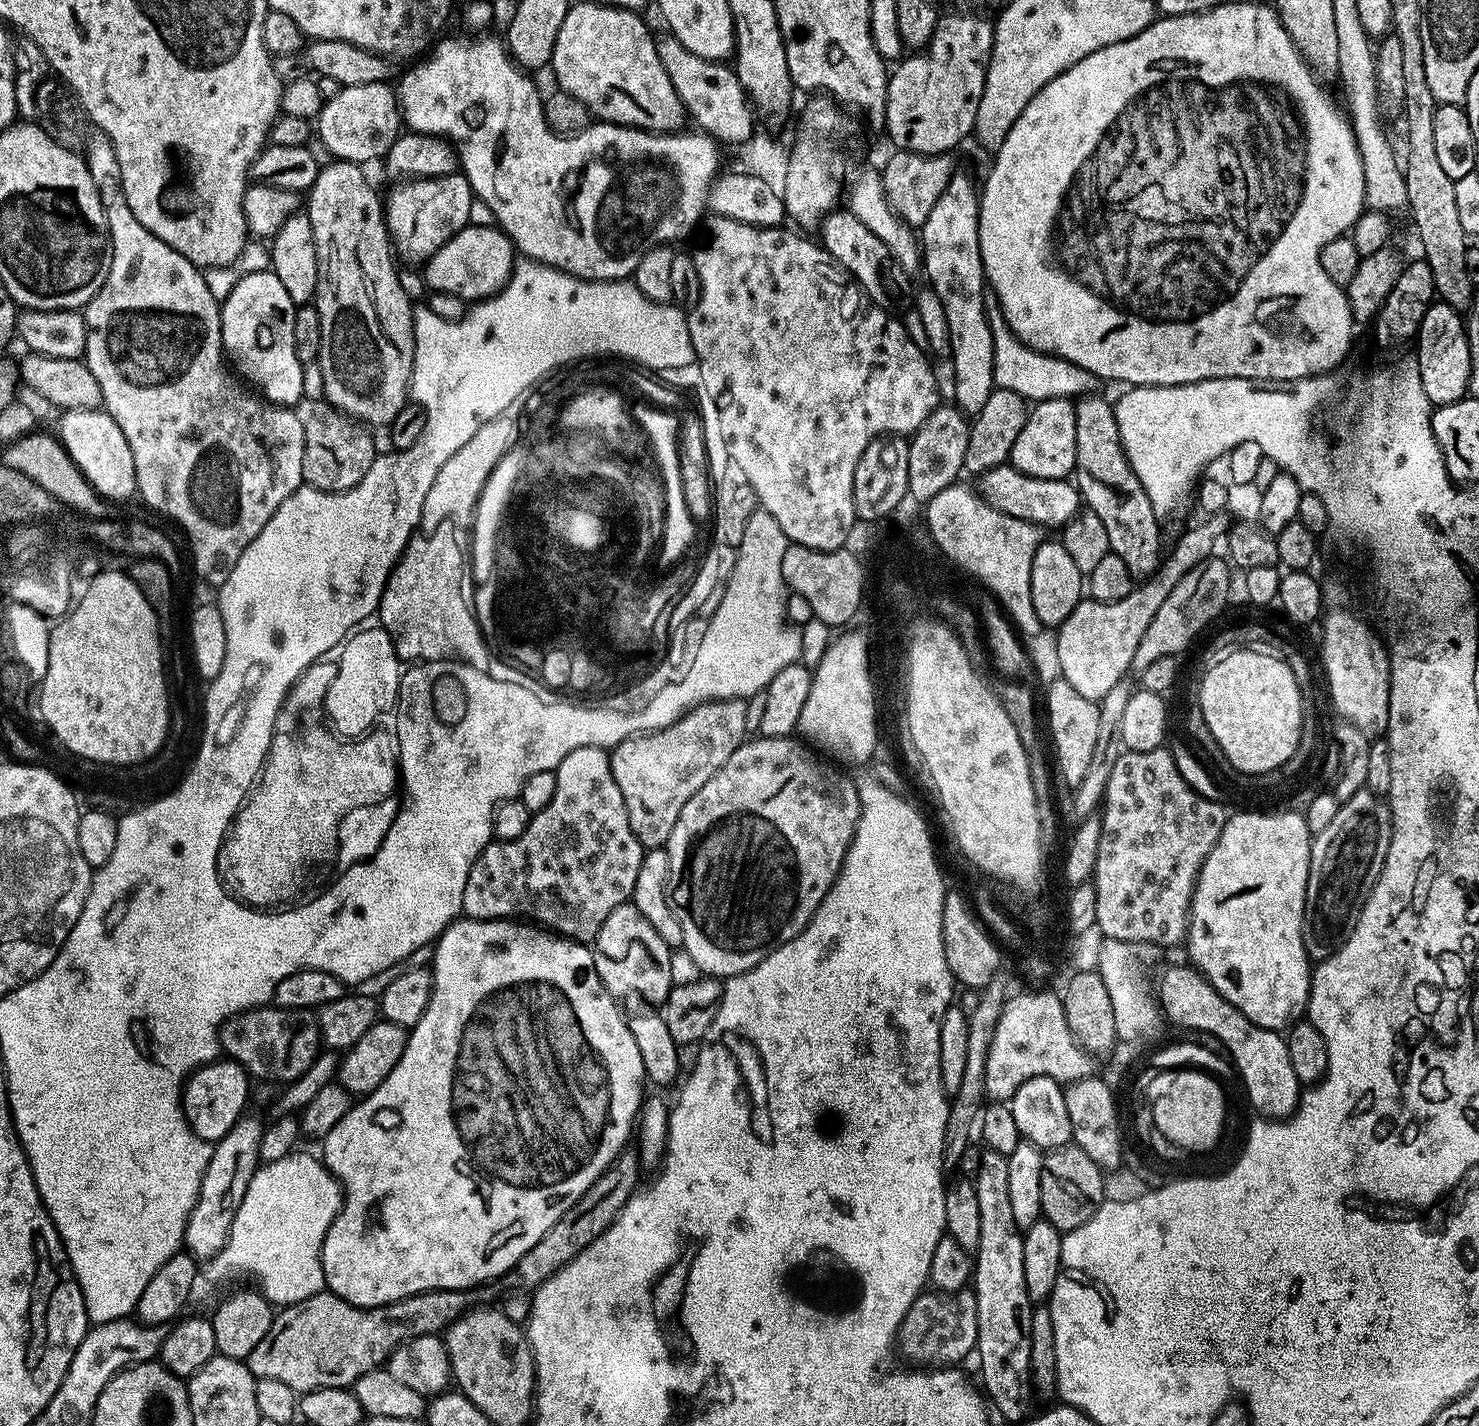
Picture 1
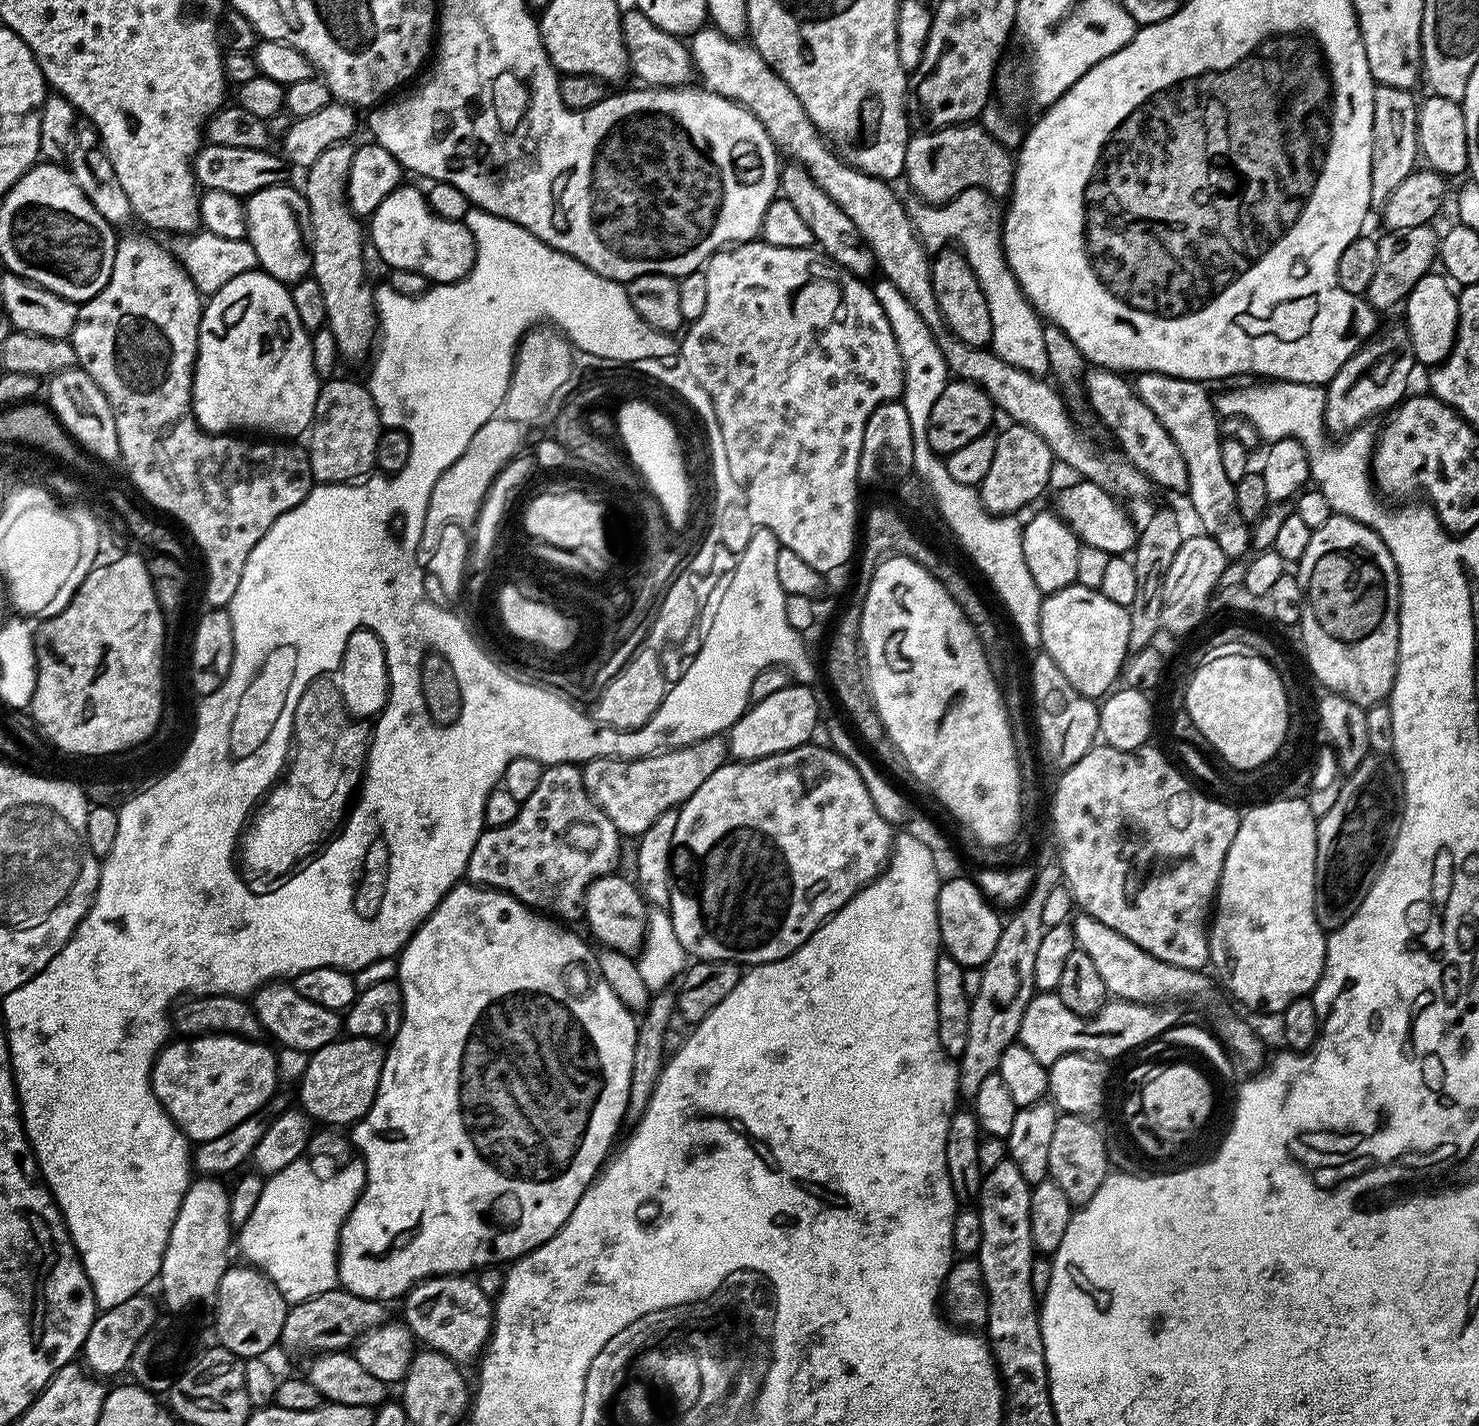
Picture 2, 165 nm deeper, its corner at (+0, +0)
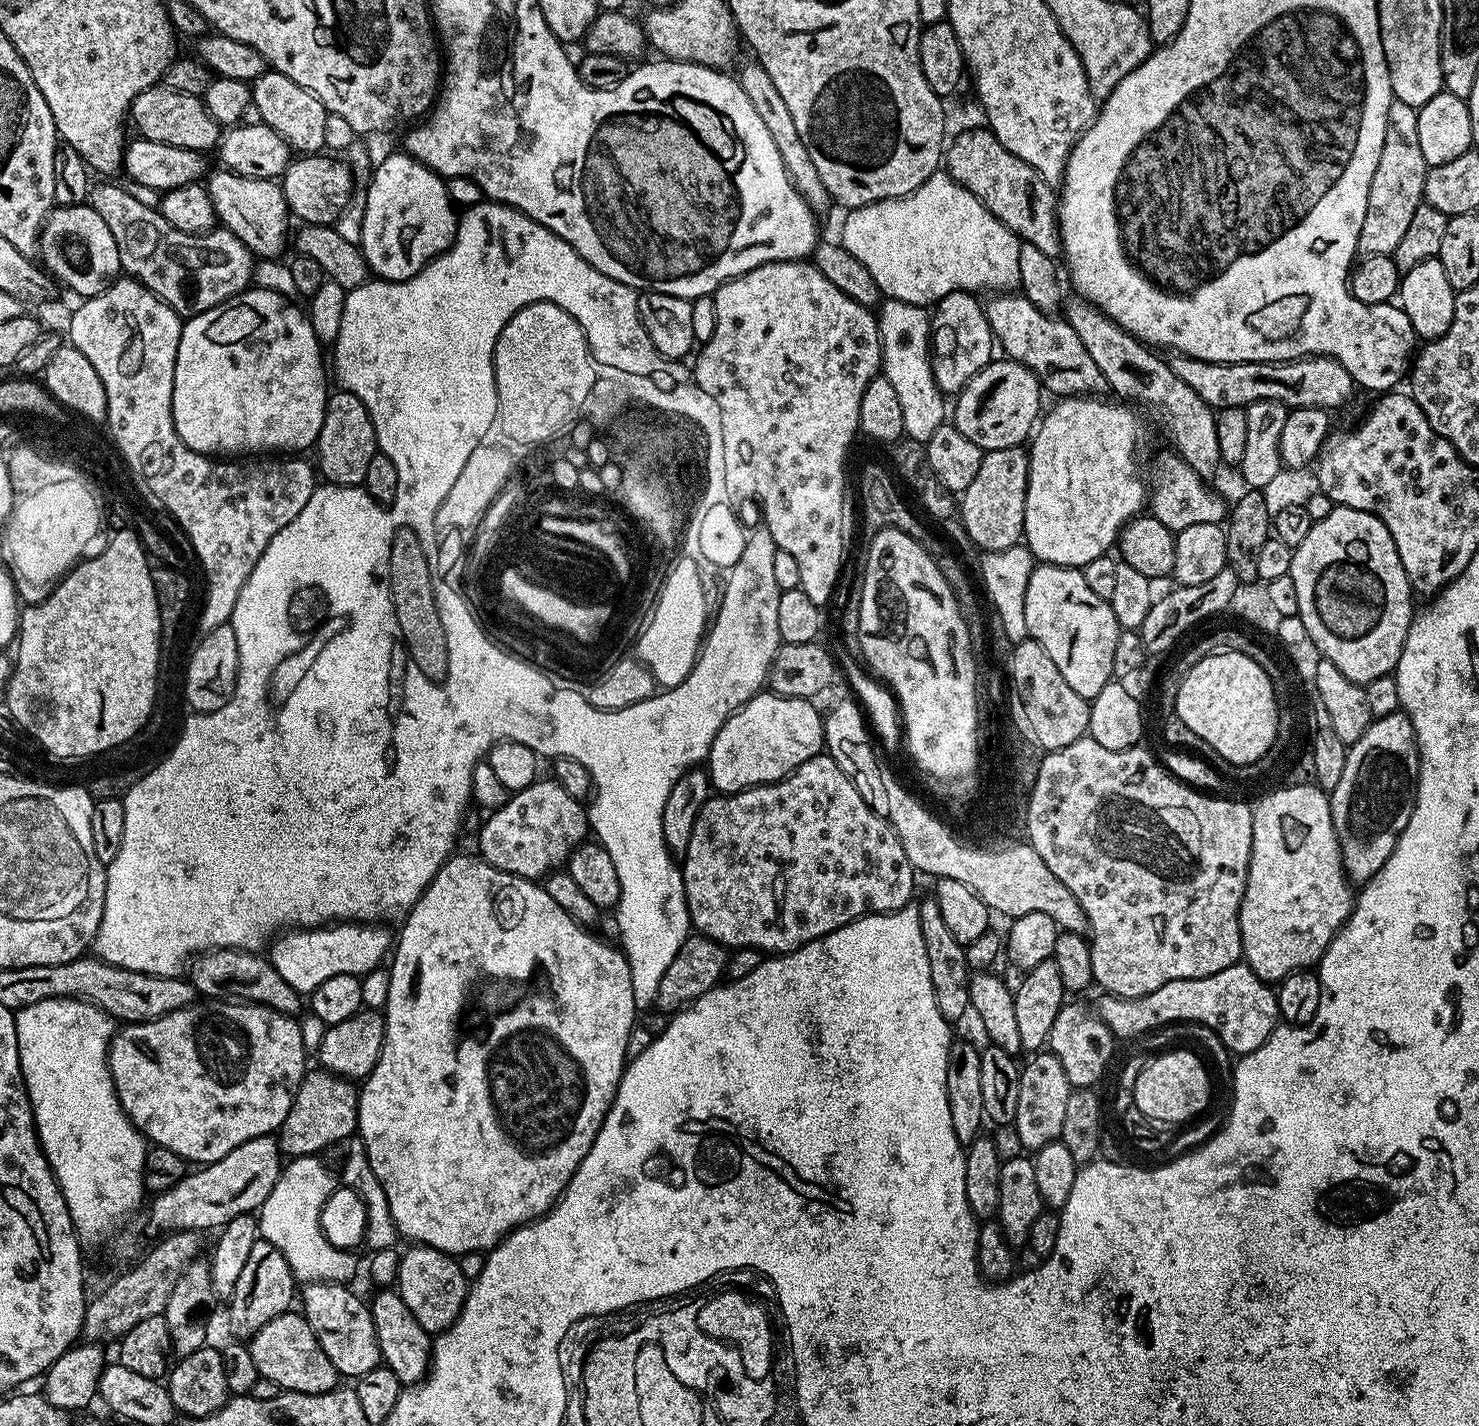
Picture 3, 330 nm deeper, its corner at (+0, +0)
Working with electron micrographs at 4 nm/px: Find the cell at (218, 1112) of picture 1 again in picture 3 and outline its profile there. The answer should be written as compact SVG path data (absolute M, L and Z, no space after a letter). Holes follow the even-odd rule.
M220 998L191 1004L182 1010L174 1010L170 1014L159 1016L157 1020L141 1020L139 1024L125 1023L112 1037L112 1044L108 1048L108 1068L112 1072L112 1081L122 1110L132 1119L132 1124L139 1132L144 1133L155 1147L174 1150L174 1154L196 1166L218 1162L218 1158L226 1158L226 1154L230 1154L234 1146L242 1146L242 1142L250 1142L250 1138L271 1136L280 1129L282 1122L286 1122L286 1114L290 1114L290 1106L294 1106L298 1086L304 1081L306 1071L304 1063L307 1060L310 1060L310 1056L304 1050L302 1030L293 1017L268 1008L265 1004L225 1002Z

